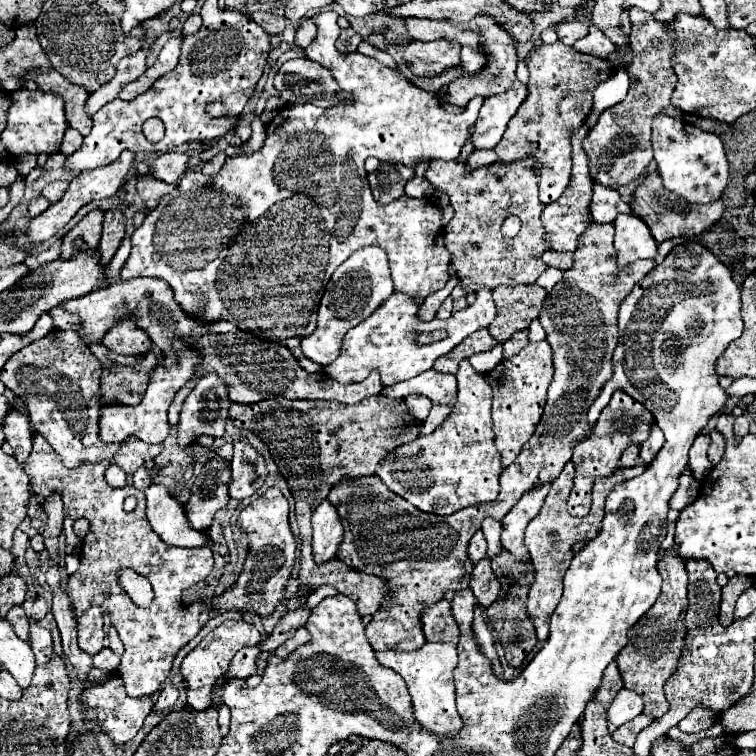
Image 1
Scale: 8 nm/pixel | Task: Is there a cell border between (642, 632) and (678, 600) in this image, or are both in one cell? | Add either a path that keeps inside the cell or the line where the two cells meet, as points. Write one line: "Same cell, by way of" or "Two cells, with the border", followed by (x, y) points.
Same cell, by way of (665, 618)

